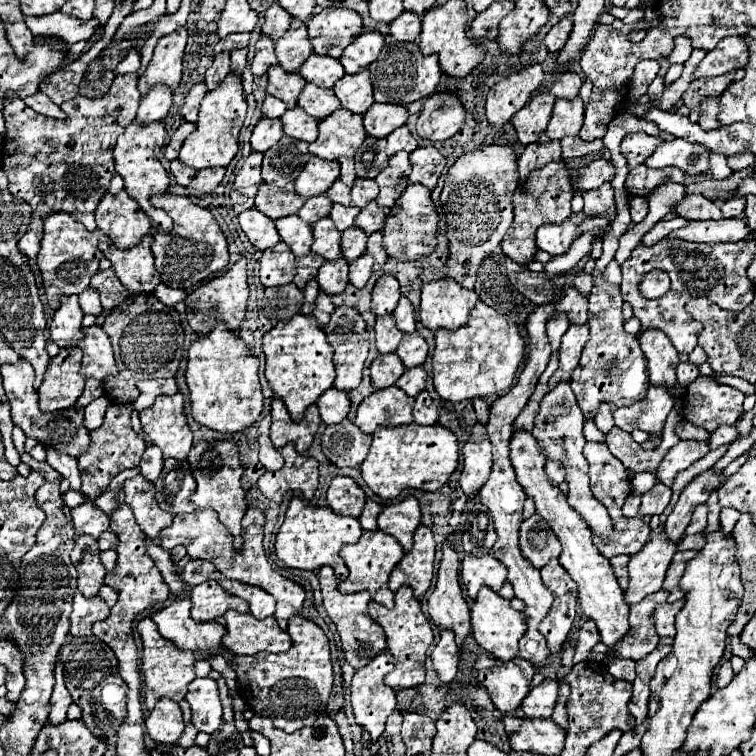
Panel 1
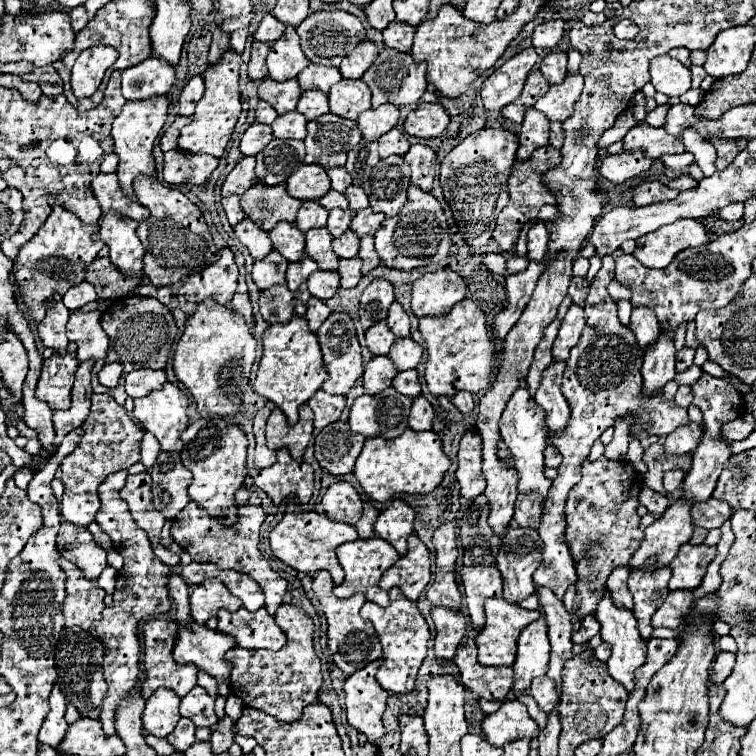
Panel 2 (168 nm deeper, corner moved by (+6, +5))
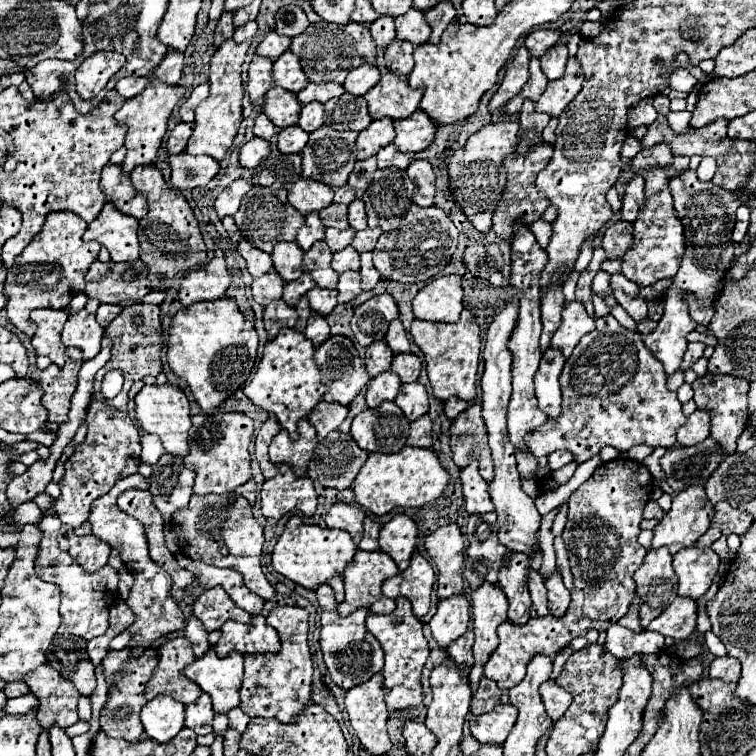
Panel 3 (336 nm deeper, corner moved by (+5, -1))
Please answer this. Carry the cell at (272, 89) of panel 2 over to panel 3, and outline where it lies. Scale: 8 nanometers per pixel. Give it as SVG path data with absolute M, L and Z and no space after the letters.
M272 87L266 95L264 95L264 105L262 111L268 115L268 119L284 129L290 127L294 123L298 123L298 115L300 115L300 101L296 99L296 93L286 91L282 87Z

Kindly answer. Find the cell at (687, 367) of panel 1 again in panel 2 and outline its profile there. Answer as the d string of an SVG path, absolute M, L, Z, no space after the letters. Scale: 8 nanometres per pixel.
M683 347L683 349L677 353L677 371L685 371L687 367L691 367L691 365L693 365L693 355L695 355L695 349Z

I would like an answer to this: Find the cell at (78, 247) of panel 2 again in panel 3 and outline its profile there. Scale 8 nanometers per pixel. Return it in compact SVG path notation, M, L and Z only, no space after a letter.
M70 211L50 213L46 217L42 231L16 257L18 269L8 269L6 287L4 287L4 295L8 299L6 313L8 313L8 319L22 333L32 335L36 331L34 329L36 325L30 319L30 311L44 309L44 307L66 309L72 297L82 291L86 269L98 259L98 251L100 251L98 243L82 241L82 235L86 229L88 229L88 223L84 223L78 215Z

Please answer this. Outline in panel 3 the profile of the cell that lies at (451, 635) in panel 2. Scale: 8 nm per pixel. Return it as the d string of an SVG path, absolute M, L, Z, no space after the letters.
M448 597L446 601L438 603L436 615L430 619L430 629L436 643L442 649L448 649L458 637L468 631L470 615L468 615L468 599L462 597Z

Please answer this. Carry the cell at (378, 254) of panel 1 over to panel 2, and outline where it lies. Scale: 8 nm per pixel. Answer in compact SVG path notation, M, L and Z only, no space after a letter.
M367 235L367 237L361 239L361 247L359 247L359 255L357 257L363 261L363 275L369 273L371 269L375 269L381 263L381 259L379 259L375 247L373 247L373 237Z

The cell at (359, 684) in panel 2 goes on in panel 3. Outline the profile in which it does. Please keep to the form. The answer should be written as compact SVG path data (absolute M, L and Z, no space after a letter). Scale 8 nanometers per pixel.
M376 673L370 681L352 687L344 701L352 729L370 755L382 755L392 747L386 731L390 713L386 709L384 695L382 673Z

